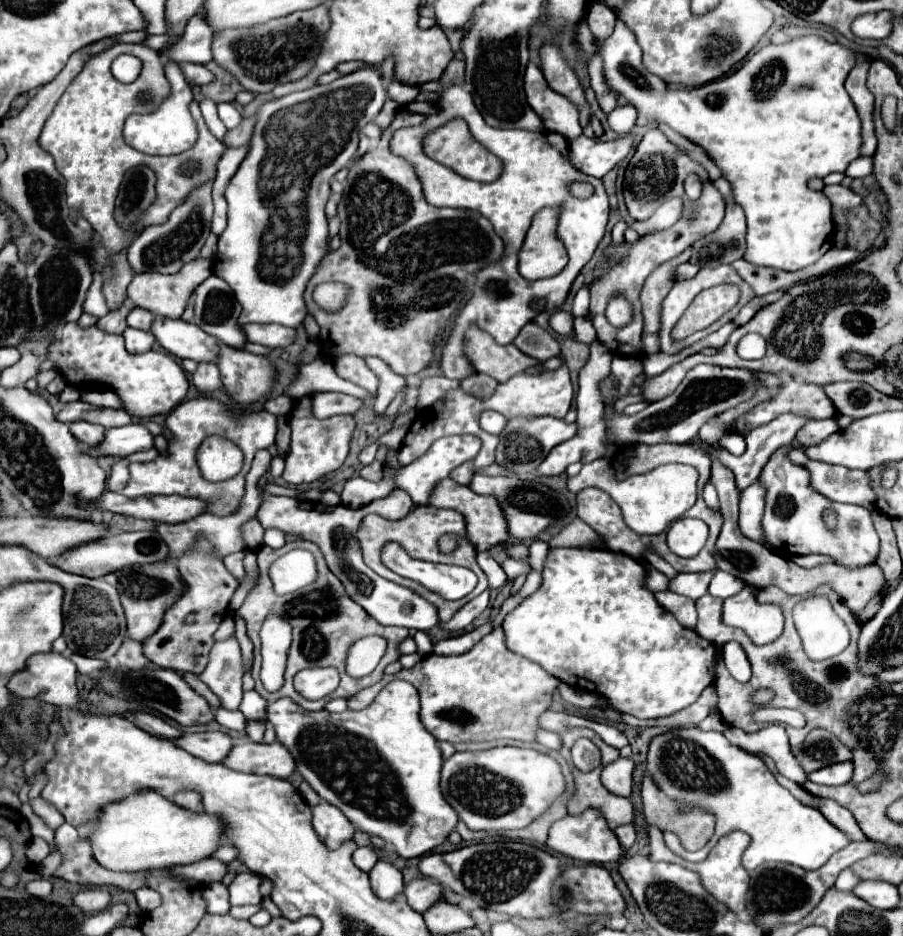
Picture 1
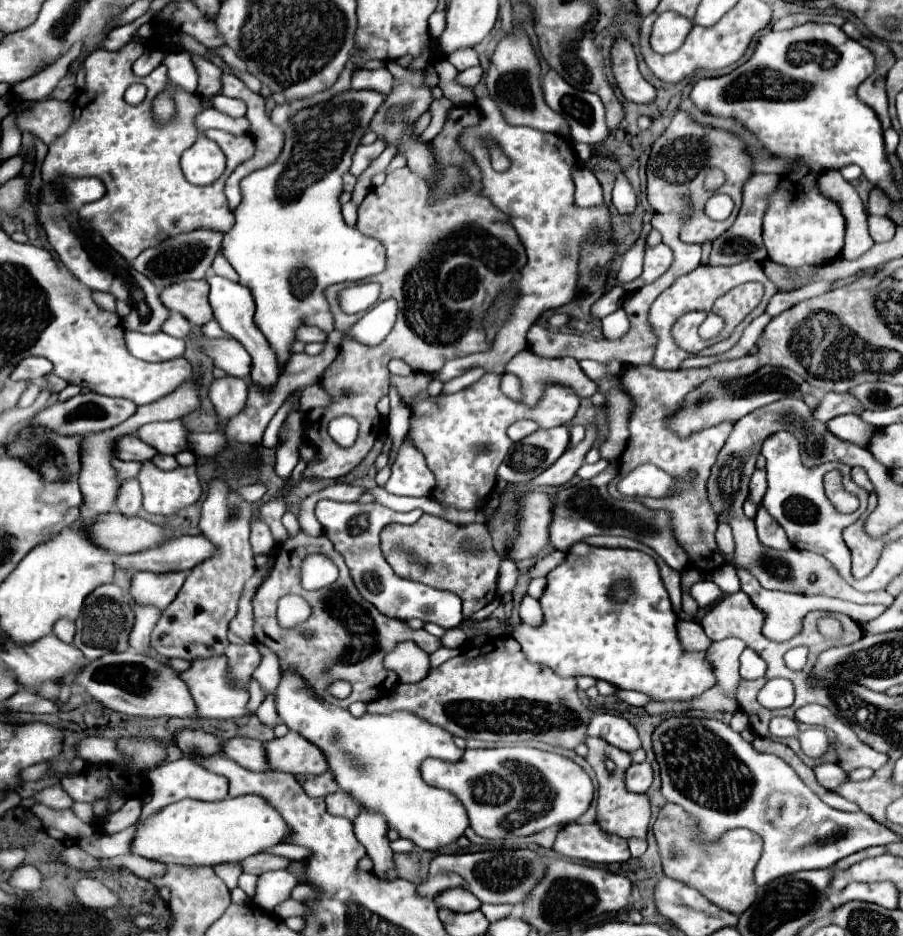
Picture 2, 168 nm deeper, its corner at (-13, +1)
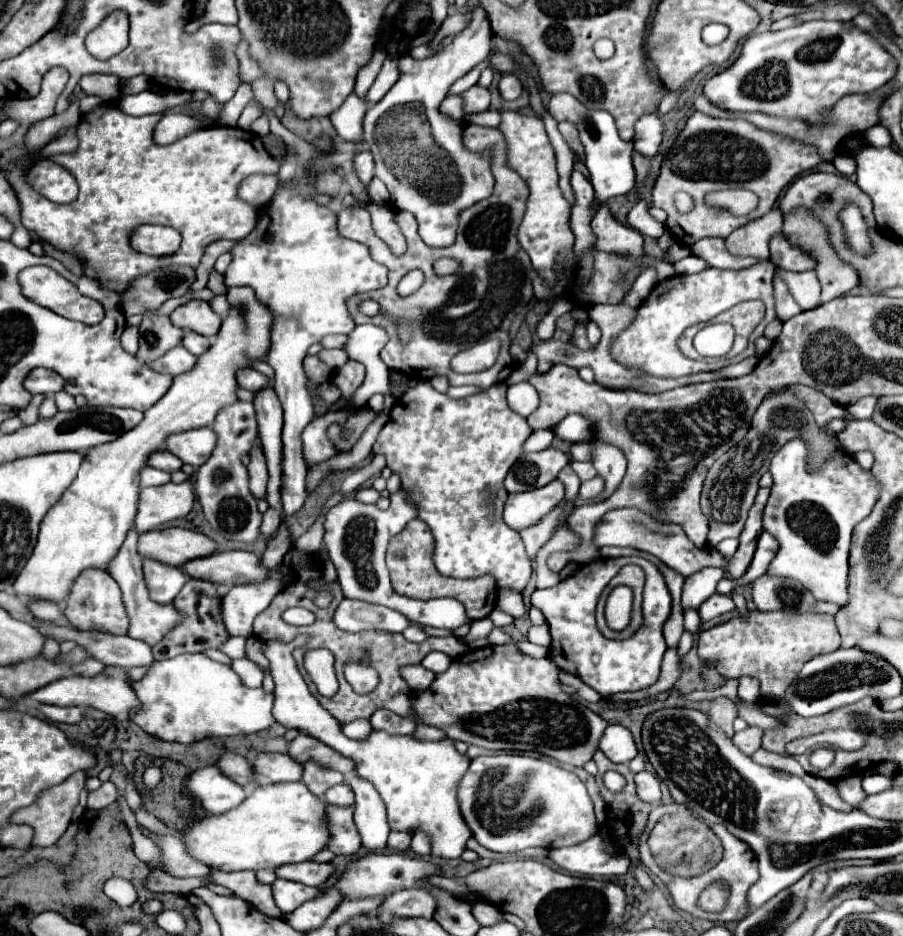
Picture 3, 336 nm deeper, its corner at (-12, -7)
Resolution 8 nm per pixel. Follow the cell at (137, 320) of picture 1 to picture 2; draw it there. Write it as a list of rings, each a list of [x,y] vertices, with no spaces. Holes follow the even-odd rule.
[[[175,312],[169,314],[169,318],[163,322],[161,330],[165,334],[169,334],[169,336],[175,336],[175,338],[185,338],[191,332],[189,322],[181,314],[175,314]]]

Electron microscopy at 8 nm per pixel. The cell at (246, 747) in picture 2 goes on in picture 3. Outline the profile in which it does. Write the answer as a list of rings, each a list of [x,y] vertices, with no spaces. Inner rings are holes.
[[[260,754],[254,760],[254,770],[260,776],[270,778],[272,782],[296,782],[302,778],[304,764],[294,760],[288,754]]]

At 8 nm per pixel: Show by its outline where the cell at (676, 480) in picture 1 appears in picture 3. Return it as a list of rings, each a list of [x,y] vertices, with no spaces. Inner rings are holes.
[[[572,460],[570,466],[572,466],[572,470],[576,472],[576,476],[580,480],[590,480],[590,478],[596,476],[596,470],[594,470],[592,462],[576,462],[576,460]]]

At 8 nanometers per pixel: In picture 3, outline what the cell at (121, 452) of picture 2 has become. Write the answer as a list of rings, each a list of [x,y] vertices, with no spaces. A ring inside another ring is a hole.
[[[162,450],[162,452],[150,456],[150,466],[158,468],[158,470],[164,470],[164,472],[176,472],[176,470],[182,468],[182,460],[176,458],[172,452]]]

